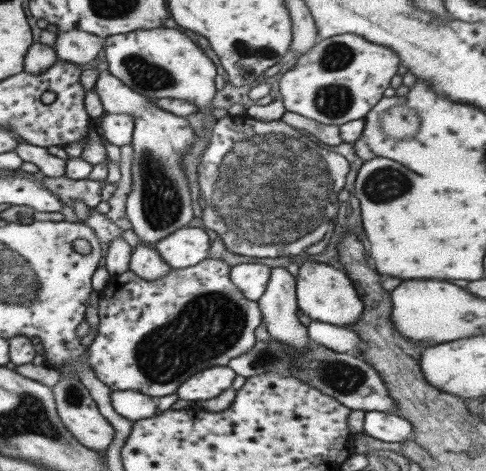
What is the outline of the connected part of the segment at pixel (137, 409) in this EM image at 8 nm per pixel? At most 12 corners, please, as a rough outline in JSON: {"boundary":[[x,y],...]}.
{"boundary":[[134,390],[112,391],[114,411],[131,421],[159,412],[156,398]]}

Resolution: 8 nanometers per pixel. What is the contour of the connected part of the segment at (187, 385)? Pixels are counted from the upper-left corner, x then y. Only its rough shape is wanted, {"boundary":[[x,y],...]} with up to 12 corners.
{"boundary":[[214,366],[188,378],[178,399],[216,398],[232,387],[237,375]]}

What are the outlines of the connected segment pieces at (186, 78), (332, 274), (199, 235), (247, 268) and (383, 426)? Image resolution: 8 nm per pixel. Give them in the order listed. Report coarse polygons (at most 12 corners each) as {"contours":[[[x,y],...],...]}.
{"contours":[[[172,28],[104,37],[107,70],[147,98],[214,108],[216,64]],[[306,260],[295,278],[298,308],[341,327],[364,303],[344,270]],[[182,227],[152,245],[183,269],[208,259],[204,229]],[[241,263],[231,268],[230,279],[257,301],[266,290],[270,268]],[[365,411],[365,435],[403,443],[413,432],[394,412]]]}

